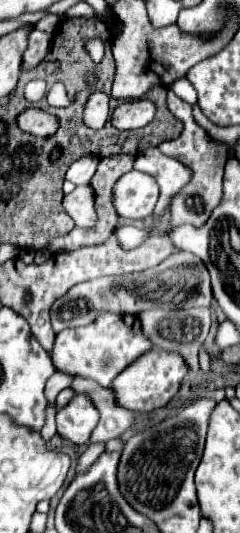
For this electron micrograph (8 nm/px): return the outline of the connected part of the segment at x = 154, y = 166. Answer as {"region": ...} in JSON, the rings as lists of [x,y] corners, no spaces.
{"region":[[[147,149],[145,153],[141,153],[135,159],[135,169],[153,175],[161,187],[161,197],[155,207],[155,213],[167,209],[169,199],[191,179],[191,173],[185,165],[163,155],[159,149]]]}

